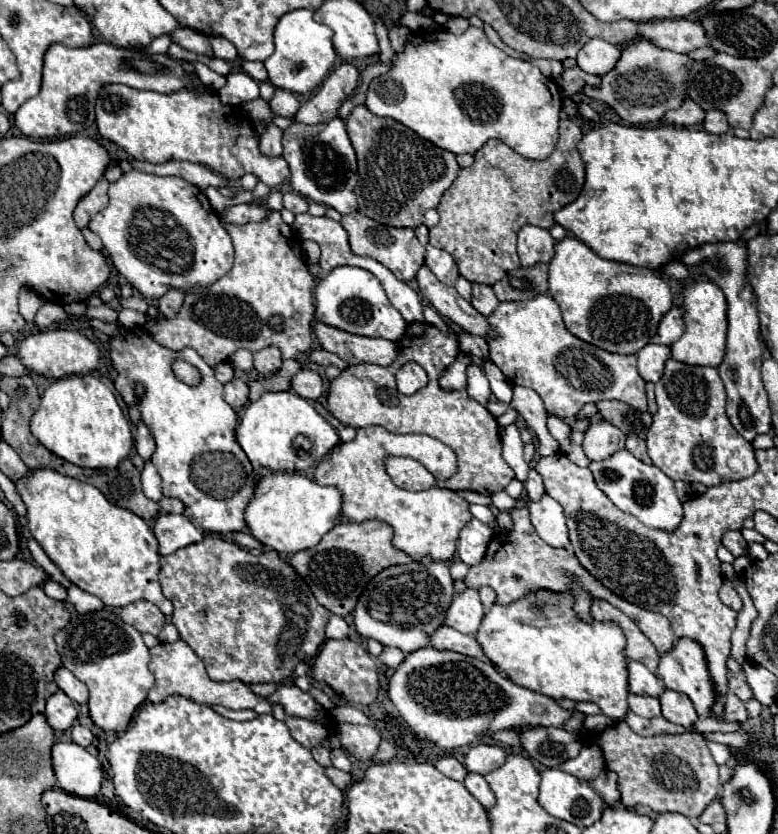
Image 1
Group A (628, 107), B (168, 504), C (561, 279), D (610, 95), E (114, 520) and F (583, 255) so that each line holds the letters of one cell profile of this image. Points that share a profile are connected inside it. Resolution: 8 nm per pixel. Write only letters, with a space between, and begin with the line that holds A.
A D
B
C F
E

